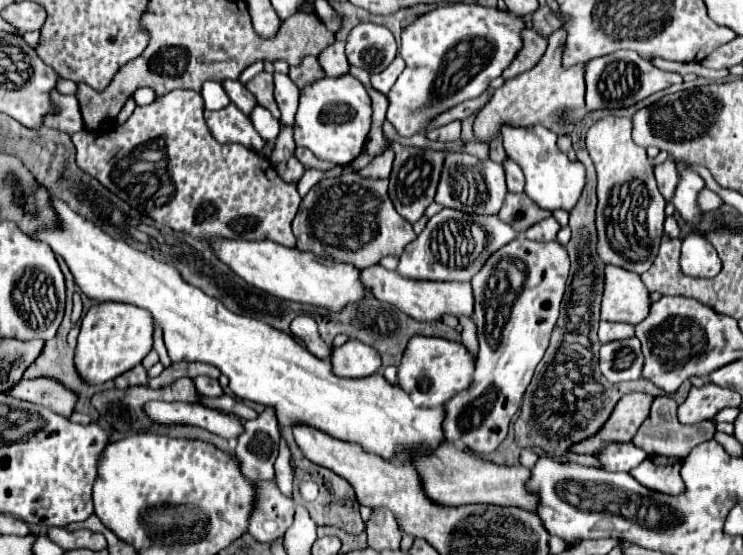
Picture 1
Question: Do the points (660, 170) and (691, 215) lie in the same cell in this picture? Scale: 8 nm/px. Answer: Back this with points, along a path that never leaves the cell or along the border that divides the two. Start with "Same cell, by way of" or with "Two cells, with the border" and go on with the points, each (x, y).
Two cells, with the border (671, 201), (672, 197), (674, 196), (676, 187), (679, 183), (679, 172), (676, 164), (677, 162)

